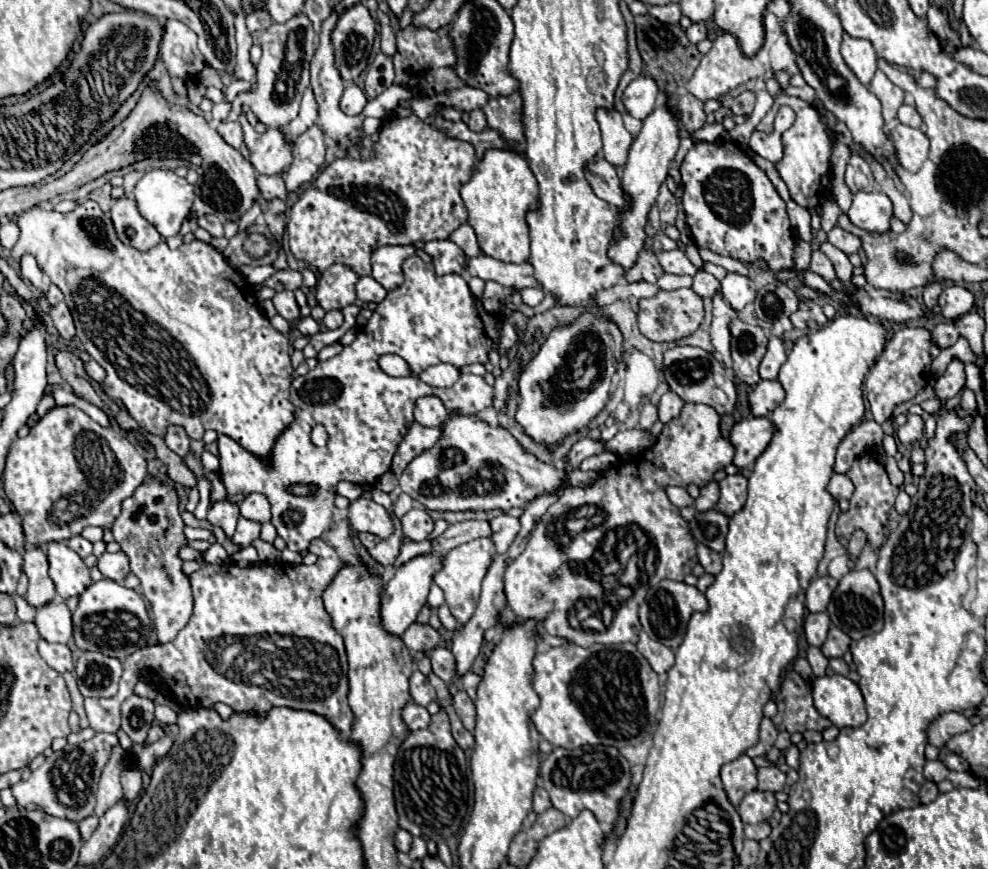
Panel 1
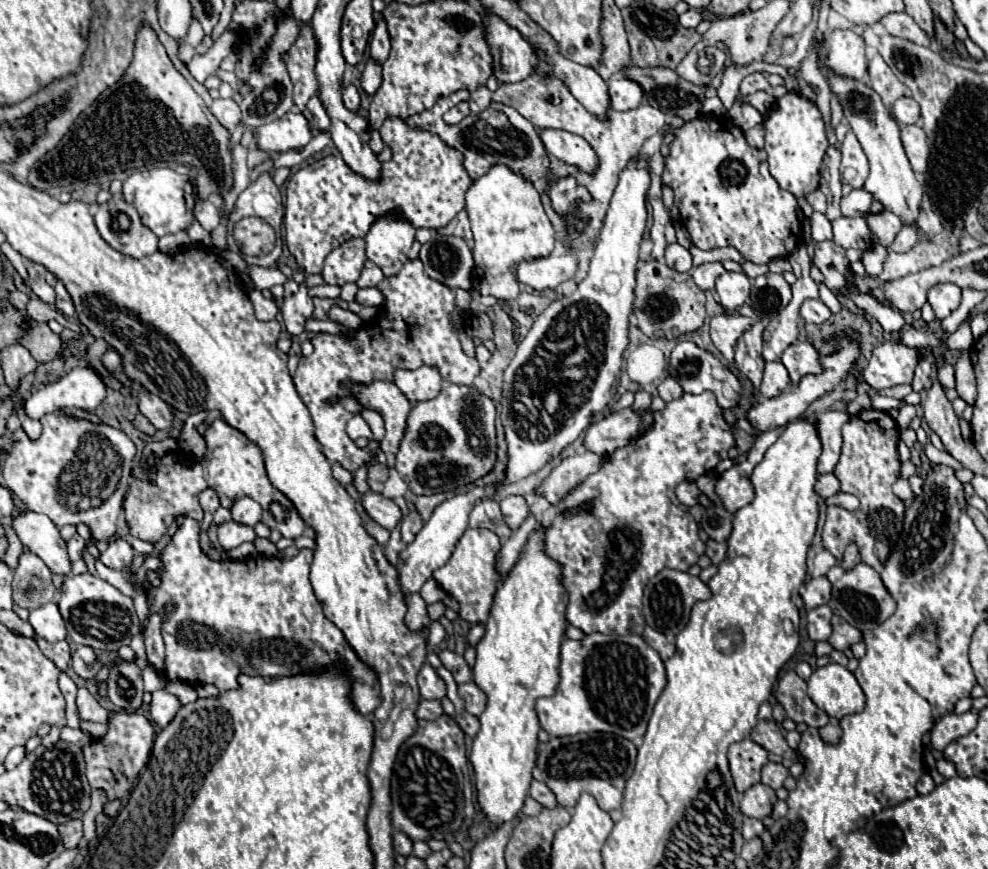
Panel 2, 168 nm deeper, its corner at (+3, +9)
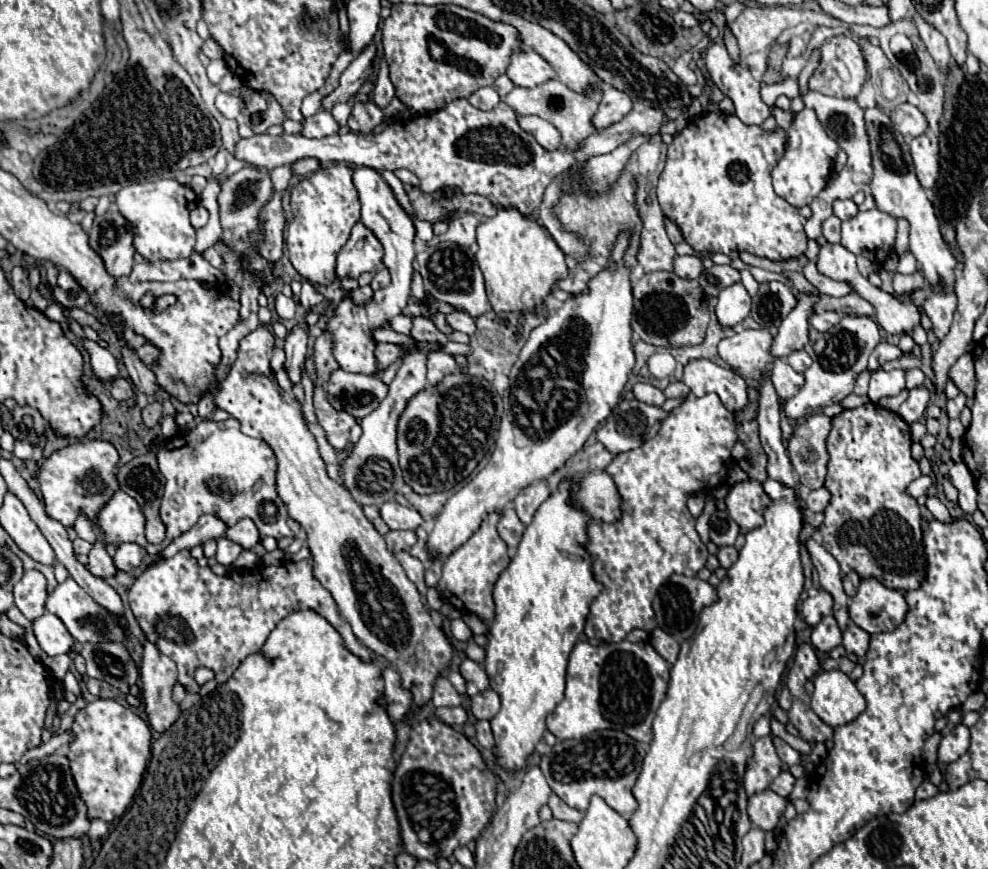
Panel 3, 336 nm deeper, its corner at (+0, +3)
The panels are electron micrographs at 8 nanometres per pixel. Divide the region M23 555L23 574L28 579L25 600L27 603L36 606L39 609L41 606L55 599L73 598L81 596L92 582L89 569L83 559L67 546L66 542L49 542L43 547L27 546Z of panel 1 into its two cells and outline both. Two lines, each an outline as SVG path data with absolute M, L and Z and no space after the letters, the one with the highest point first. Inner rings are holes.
M49 542L42 547L47 553L49 577L55 583L60 599L81 596L92 582L83 559L66 542Z
M27 546L23 555L23 574L28 579L25 600L27 603L41 606L58 599L55 583L49 577L47 553L42 547Z

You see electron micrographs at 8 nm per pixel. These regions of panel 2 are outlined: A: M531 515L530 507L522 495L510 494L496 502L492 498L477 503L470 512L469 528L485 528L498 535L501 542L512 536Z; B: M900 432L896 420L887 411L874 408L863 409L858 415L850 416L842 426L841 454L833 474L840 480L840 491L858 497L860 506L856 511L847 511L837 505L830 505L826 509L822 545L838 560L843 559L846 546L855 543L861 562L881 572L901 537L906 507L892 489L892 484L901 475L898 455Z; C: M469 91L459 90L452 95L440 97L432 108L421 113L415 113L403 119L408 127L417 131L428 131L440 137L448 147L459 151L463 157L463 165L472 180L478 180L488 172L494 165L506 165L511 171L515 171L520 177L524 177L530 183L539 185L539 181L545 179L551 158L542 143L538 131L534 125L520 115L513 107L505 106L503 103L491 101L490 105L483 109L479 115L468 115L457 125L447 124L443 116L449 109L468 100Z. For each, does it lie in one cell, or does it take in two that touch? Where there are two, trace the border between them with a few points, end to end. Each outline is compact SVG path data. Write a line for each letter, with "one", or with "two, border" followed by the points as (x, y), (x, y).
A: two, border (499, 502), (504, 521), (512, 530)
B: one
C: one

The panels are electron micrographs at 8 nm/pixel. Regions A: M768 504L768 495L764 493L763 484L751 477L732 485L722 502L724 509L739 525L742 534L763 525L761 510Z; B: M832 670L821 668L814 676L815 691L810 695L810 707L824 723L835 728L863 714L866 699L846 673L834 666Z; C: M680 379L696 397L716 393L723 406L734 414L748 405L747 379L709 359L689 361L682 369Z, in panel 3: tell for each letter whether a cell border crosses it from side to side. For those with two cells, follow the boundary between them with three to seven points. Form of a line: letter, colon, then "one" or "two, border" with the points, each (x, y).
A: one
B: one
C: one

